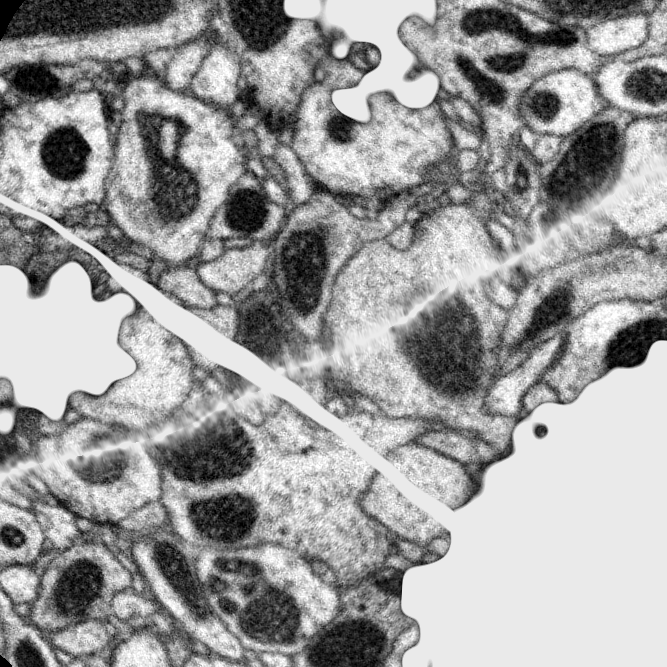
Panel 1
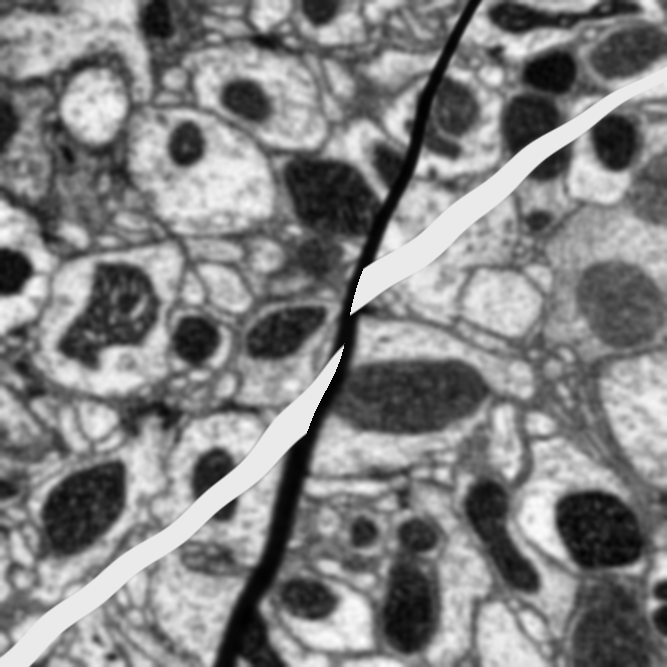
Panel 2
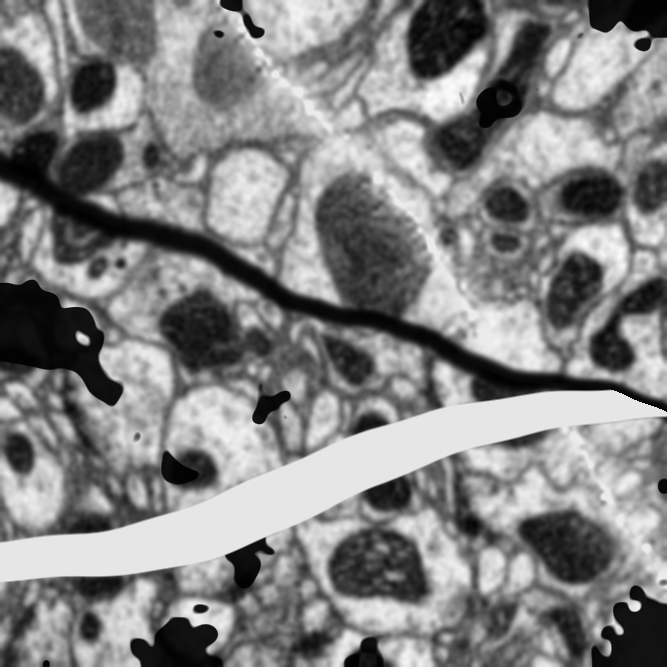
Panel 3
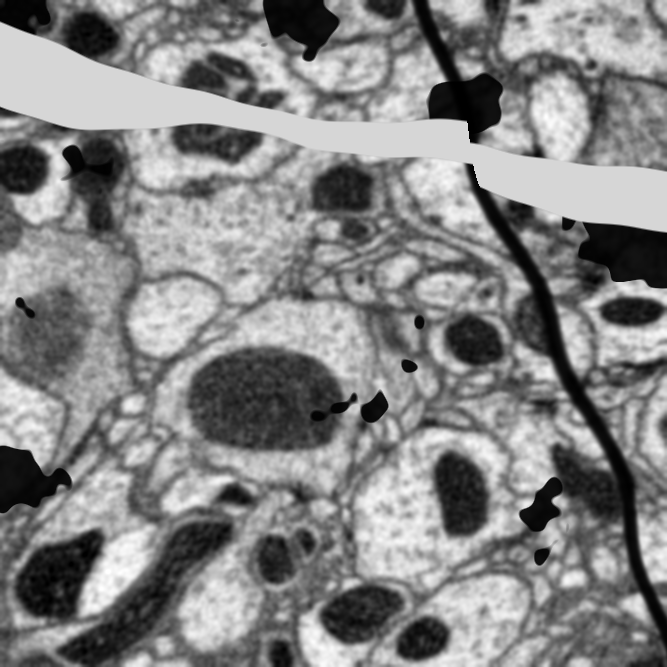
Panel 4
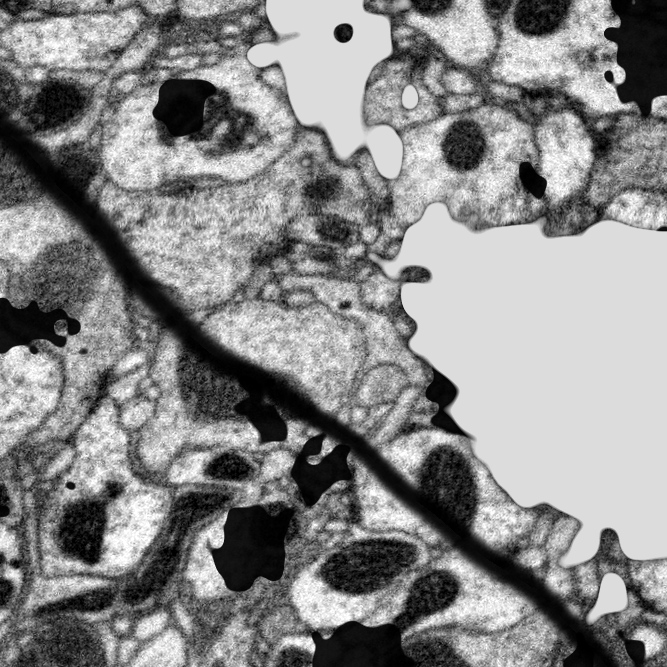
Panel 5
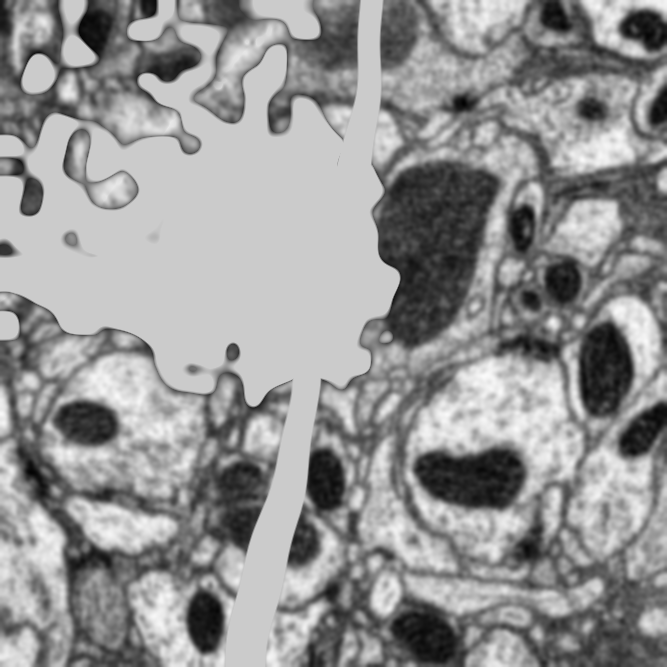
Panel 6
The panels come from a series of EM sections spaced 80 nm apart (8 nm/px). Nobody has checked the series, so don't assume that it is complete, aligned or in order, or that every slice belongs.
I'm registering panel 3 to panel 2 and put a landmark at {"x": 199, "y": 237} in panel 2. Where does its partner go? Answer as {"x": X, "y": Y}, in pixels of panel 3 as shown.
{"x": 285, "y": 451}

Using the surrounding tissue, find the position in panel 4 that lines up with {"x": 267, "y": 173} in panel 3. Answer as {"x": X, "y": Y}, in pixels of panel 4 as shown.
{"x": 161, "y": 335}

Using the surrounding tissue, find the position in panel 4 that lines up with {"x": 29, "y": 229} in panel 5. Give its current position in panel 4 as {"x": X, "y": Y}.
{"x": 13, "y": 281}

